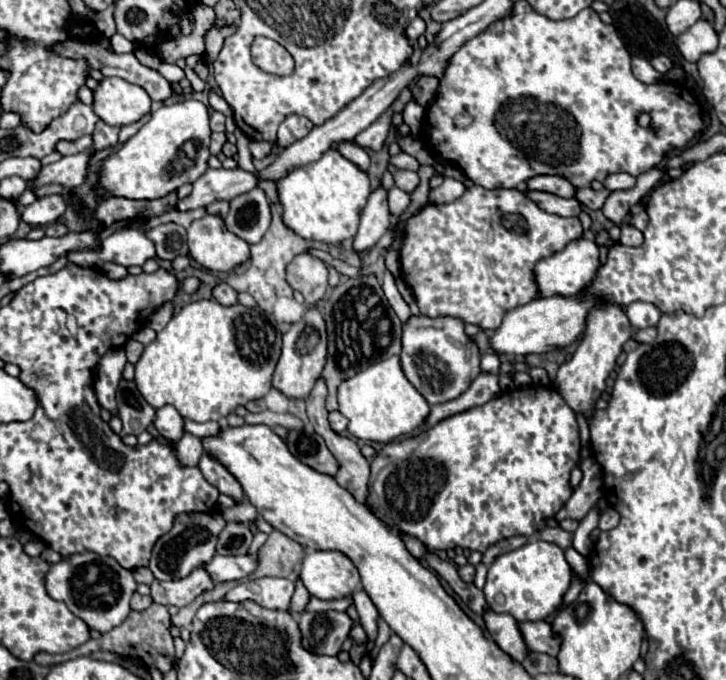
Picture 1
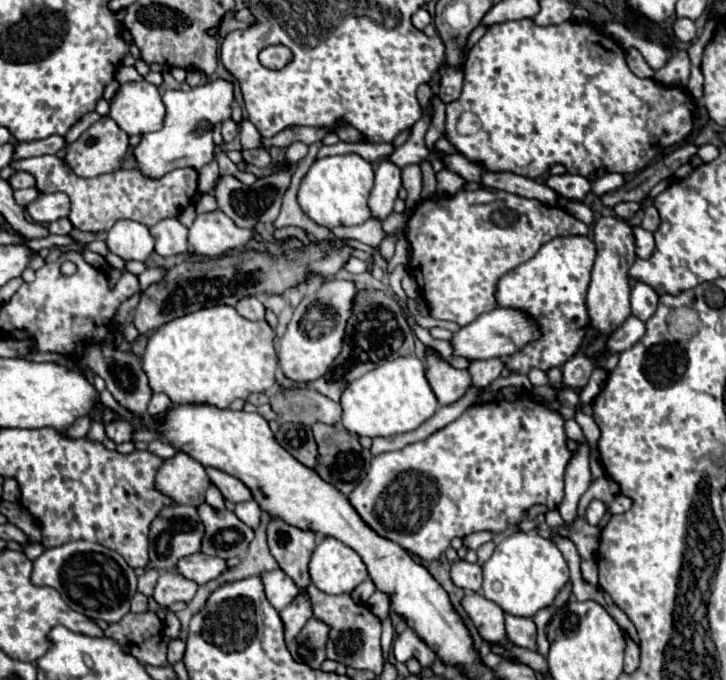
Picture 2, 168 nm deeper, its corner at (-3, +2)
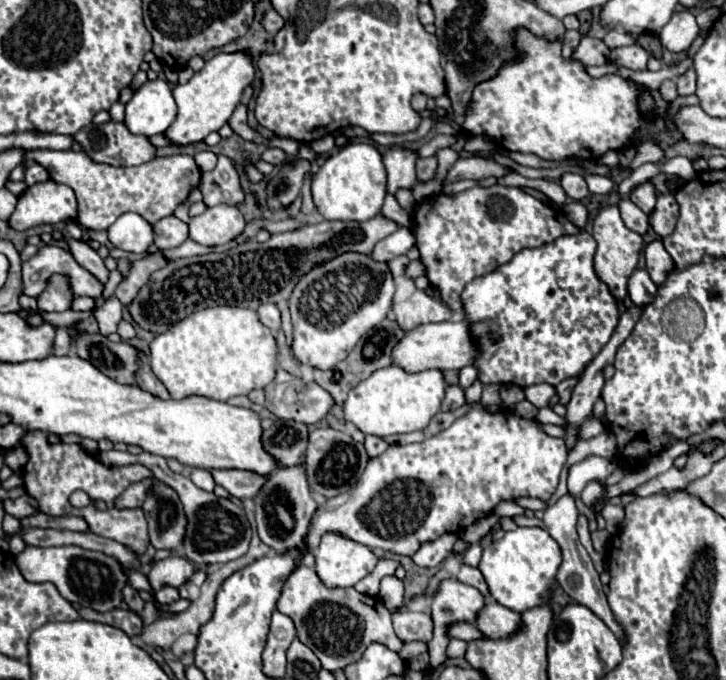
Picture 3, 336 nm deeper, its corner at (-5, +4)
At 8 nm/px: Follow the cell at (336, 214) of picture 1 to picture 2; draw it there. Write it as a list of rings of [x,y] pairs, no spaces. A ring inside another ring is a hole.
[[[358,154],[326,156],[310,166],[306,176],[302,178],[296,198],[302,212],[318,226],[324,226],[328,230],[334,230],[338,226],[356,226],[364,224],[370,218],[368,196],[372,184],[374,184],[372,164],[366,162],[362,156]]]

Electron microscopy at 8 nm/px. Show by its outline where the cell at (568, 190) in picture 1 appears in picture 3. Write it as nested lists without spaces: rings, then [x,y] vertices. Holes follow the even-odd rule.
[[[566,172],[566,174],[562,174],[560,184],[562,184],[564,192],[566,192],[572,200],[584,200],[584,198],[590,196],[588,186],[586,186],[586,180],[584,180],[580,174]]]

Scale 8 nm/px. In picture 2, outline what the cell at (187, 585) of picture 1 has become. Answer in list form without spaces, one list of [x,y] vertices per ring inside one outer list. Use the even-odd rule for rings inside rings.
[[[160,572],[152,598],[160,606],[168,608],[174,602],[190,602],[196,590],[198,584],[194,584],[194,580],[186,580],[184,576],[178,576],[178,572]]]

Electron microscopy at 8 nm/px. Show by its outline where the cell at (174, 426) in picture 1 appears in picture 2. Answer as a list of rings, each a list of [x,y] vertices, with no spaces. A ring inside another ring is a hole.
[[[154,394],[148,406],[148,416],[162,416],[162,412],[166,412],[166,408],[174,408],[172,400],[166,394]]]

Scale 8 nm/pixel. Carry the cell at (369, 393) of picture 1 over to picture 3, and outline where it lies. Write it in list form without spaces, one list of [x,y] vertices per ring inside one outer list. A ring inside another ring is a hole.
[[[388,366],[376,370],[348,392],[348,398],[344,402],[344,418],[346,422],[358,426],[364,434],[372,436],[390,436],[390,434],[424,430],[430,418],[436,412],[440,412],[446,386],[448,384],[440,370],[424,370],[418,374],[408,374],[398,366]]]

